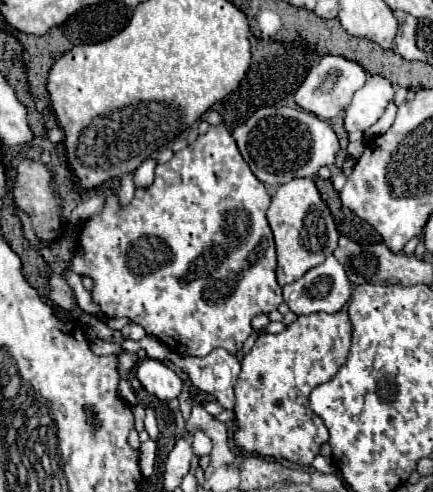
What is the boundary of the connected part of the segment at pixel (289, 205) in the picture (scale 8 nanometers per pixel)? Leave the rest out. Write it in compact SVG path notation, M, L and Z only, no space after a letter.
M294 178L282 184L272 196L272 204L268 208L268 222L276 240L276 276L280 286L286 286L304 276L310 268L324 262L324 258L330 256L338 246L338 230L334 218L326 202L320 198L320 192L312 178Z

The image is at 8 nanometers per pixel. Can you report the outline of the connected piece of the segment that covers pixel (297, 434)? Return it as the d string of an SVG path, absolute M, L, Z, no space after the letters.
M344 310L334 314L308 314L298 316L296 322L292 322L286 332L282 334L264 334L256 340L254 348L244 356L242 368L238 374L238 382L234 386L236 390L236 444L252 454L260 456L272 456L272 458L284 458L302 466L312 464L316 454L320 452L320 446L328 442L328 430L322 424L322 420L310 410L308 396L318 386L330 380L334 372L346 362L348 350L350 350L350 338L352 338L352 324Z

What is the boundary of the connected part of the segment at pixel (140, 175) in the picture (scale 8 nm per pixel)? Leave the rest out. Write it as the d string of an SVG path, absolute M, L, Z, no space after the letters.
M146 160L142 162L136 172L134 172L134 184L136 188L146 188L152 184L154 180L154 168L156 168L156 162L154 160Z

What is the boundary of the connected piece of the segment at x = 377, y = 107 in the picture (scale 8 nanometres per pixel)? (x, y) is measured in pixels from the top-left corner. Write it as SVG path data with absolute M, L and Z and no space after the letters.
M370 76L366 84L354 94L352 104L346 110L344 124L348 132L364 132L370 128L386 110L388 102L394 98L394 88L388 78L384 76Z

